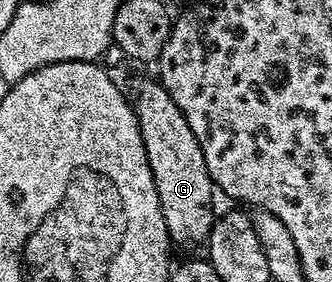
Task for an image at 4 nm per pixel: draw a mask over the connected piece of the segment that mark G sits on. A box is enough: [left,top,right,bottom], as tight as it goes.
[132,78,216,245]

